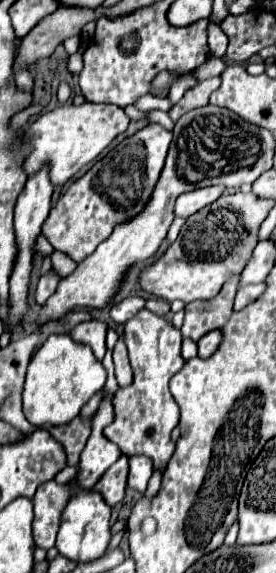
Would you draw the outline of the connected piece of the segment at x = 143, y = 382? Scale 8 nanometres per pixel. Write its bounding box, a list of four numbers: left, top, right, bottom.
[105,308,185,468]

